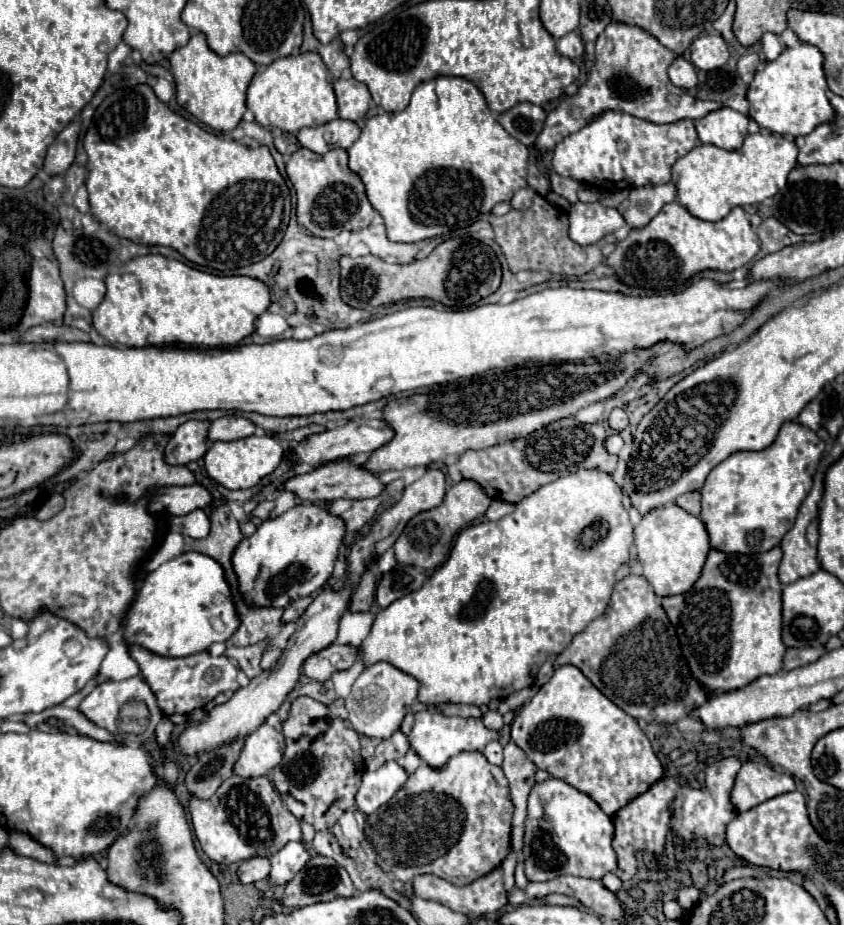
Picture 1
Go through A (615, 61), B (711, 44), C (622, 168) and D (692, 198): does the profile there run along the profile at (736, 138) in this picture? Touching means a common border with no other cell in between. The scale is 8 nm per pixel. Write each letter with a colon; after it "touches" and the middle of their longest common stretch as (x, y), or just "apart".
A: touches (708, 112)
B: apart
C: touches (696, 131)
D: touches (724, 148)

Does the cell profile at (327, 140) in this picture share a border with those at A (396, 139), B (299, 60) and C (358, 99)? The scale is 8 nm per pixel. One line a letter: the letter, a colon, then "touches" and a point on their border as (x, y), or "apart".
A: touches (355, 140)
B: touches (318, 125)
C: touches (347, 119)

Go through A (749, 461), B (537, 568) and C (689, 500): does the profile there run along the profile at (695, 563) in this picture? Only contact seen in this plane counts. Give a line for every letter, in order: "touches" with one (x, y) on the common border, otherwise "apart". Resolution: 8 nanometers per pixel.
A: touches (706, 531)
B: touches (633, 537)
C: touches (685, 510)

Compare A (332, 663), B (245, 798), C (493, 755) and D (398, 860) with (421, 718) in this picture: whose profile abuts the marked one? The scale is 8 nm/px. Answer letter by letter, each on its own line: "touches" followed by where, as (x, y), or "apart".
A: apart
B: apart
C: touches (487, 743)
D: touches (450, 759)

